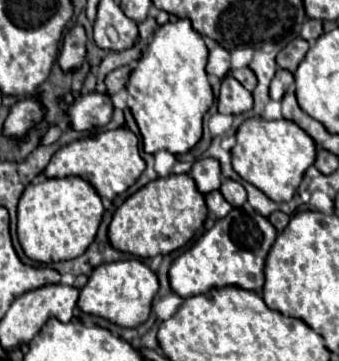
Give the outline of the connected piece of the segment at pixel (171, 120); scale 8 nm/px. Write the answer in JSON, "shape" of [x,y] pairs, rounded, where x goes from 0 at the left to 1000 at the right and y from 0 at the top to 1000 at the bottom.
{"shape":[[[552,50],[463,78],[375,227],[375,294],[416,360],[428,421],[499,416],[504,427],[546,427],[587,393],[599,321],[634,277],[605,183],[611,127]]]}

